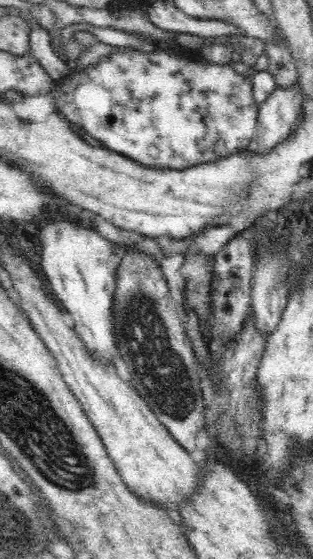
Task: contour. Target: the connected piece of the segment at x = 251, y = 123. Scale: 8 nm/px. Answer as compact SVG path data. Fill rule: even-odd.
M124 47L117 53L110 54L109 56L101 57L97 64L85 68L83 70L74 69L72 75L63 77L61 89L65 92L61 95L59 105L64 105L65 117L70 121L80 122L89 129L94 137L102 141L104 147L111 150L118 151L124 156L135 159L145 166L150 167L168 167L172 169L182 169L196 165L196 163L210 162L214 159L223 158L230 153L234 153L236 149L247 147L254 141L255 133L257 131L259 109L260 105L254 95L253 78L250 76L240 75L232 66L232 62L226 64L204 64L200 60L198 62L194 59L188 59L188 55L176 55L168 50L161 52L124 52ZM217 145L217 152L211 151L211 146Z

